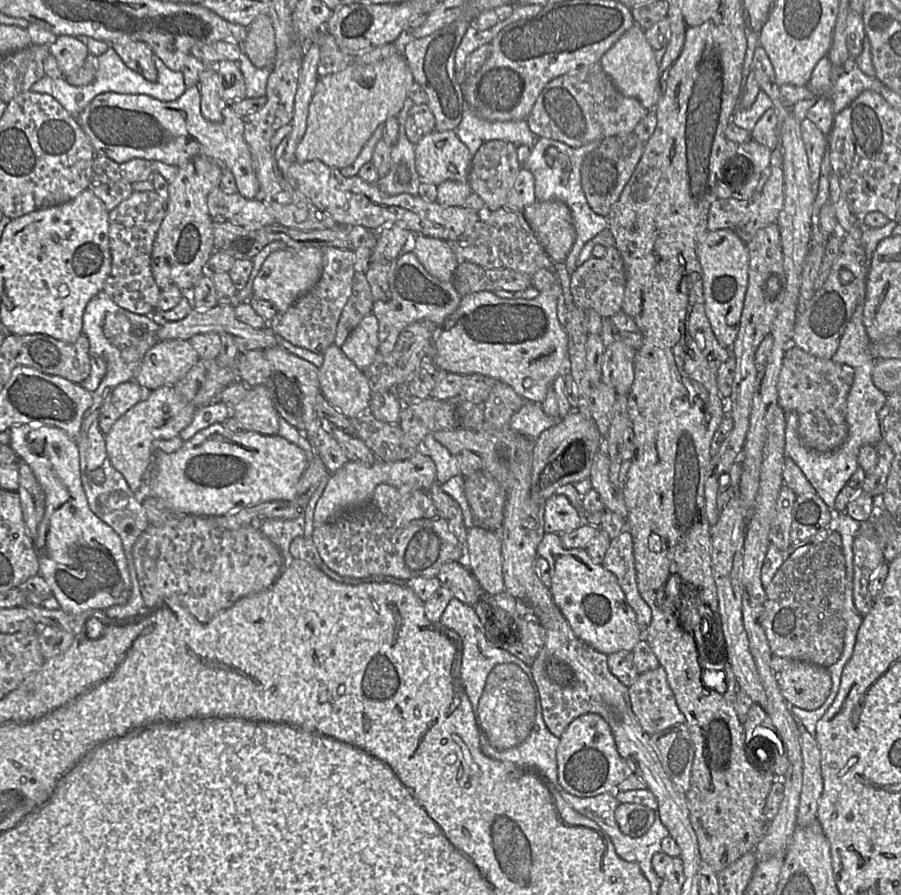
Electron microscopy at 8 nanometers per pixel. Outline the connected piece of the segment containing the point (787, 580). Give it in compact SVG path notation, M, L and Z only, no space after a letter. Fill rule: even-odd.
M831 532L828 538L802 557L784 562L766 589L766 600L760 616L773 656L789 658L830 667L838 661L844 648L846 622L844 603L846 589L846 563L841 535Z

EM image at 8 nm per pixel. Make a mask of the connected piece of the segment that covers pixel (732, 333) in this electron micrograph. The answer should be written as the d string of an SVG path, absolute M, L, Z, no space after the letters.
M730 229L707 231L697 248L703 272L705 311L718 342L731 350L737 338L749 285L749 252L744 241Z

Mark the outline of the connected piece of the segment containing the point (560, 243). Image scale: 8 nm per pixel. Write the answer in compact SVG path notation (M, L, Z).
M535 201L523 215L538 242L554 263L565 263L576 239L570 209L561 201Z

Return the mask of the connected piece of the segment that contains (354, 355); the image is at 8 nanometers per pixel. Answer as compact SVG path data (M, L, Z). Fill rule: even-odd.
M369 313L341 346L343 353L361 371L365 371L375 360L379 346L378 332L378 320Z

